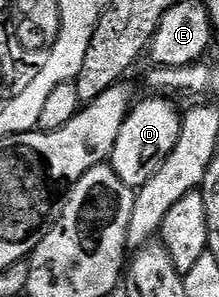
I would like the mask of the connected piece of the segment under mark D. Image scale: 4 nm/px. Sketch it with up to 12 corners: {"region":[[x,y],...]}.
{"region":[[164,95],[137,100],[110,164],[133,191],[166,163],[181,110]]}

